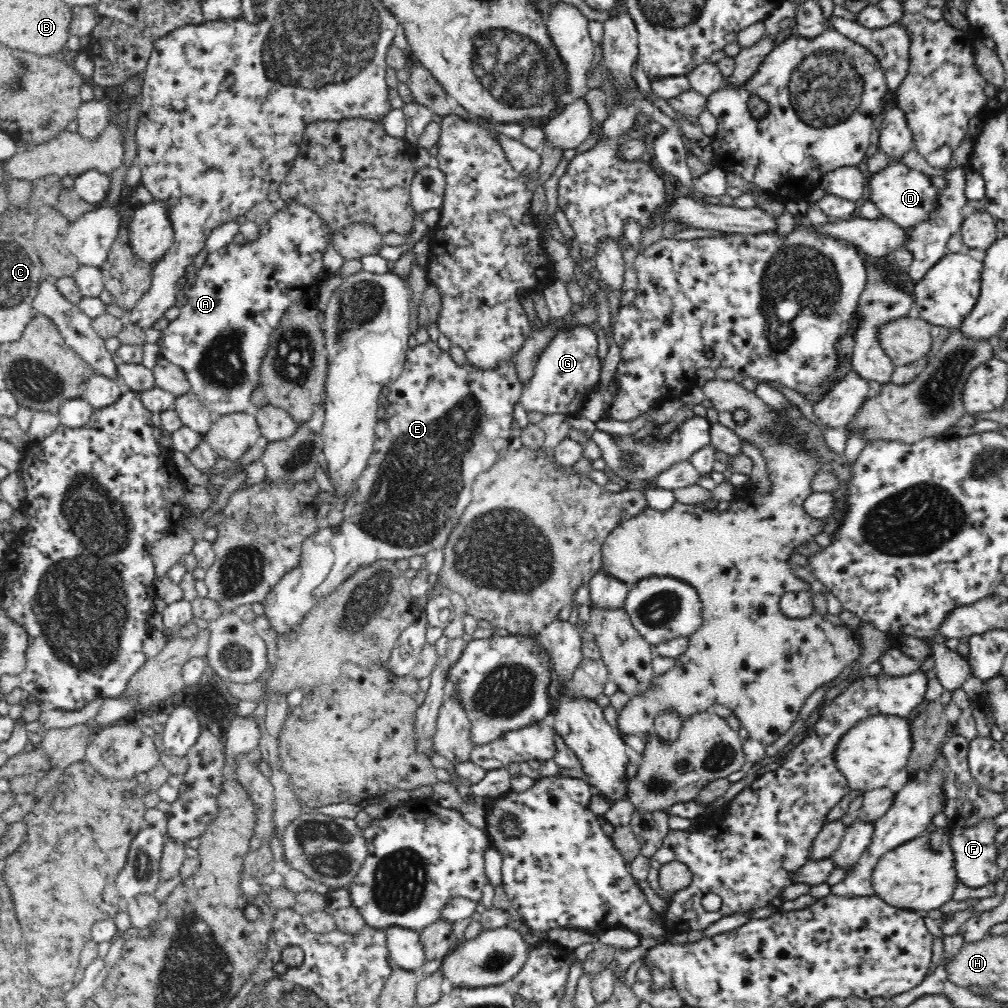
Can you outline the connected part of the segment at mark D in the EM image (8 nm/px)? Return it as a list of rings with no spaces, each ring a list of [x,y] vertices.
[[[888,163],[886,167],[871,176],[868,184],[870,200],[880,209],[884,218],[890,219],[902,230],[908,231],[932,218],[938,210],[940,192],[932,183],[932,177],[904,163]]]

